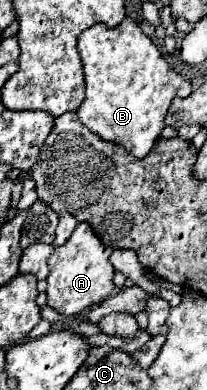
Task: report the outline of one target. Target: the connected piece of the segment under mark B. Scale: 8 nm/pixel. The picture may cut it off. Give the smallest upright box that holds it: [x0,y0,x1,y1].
[77,18,191,158]

